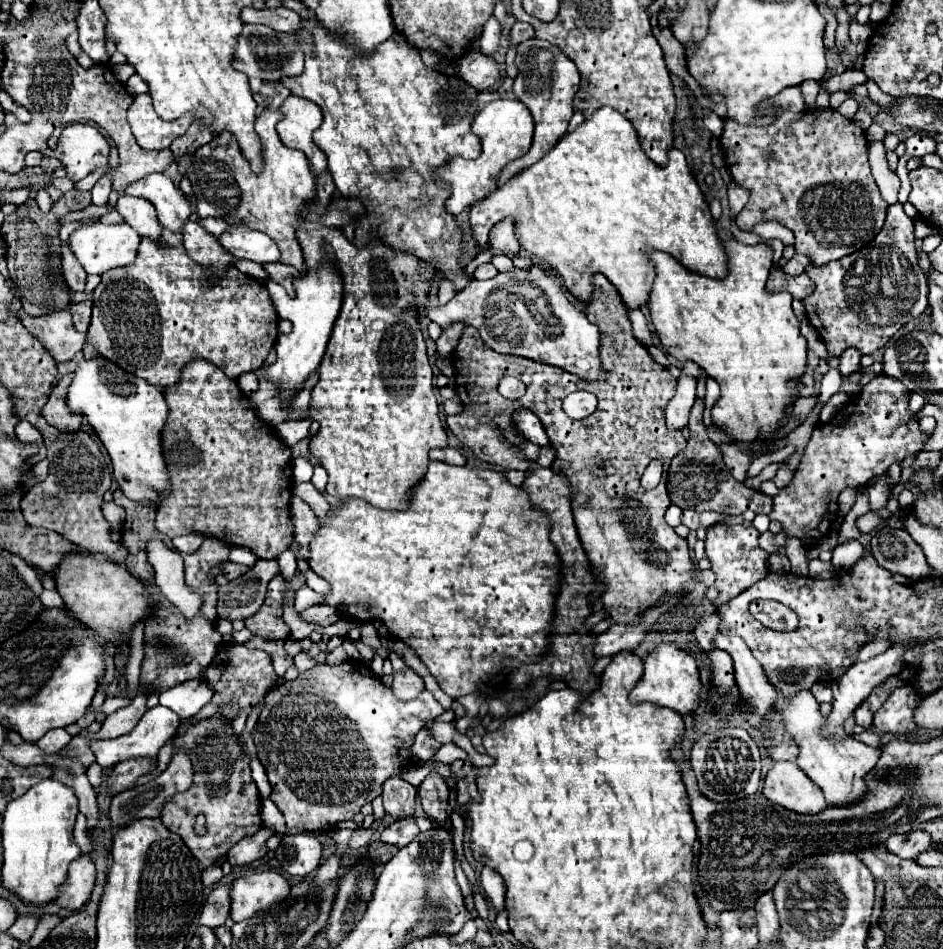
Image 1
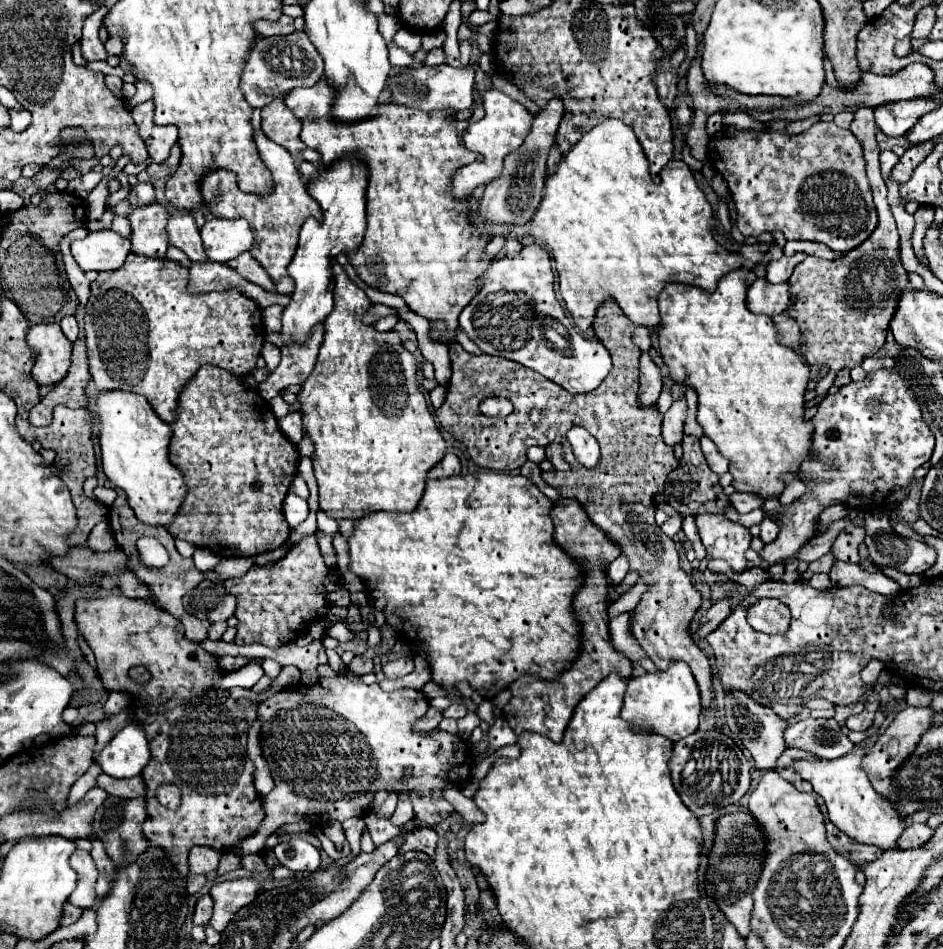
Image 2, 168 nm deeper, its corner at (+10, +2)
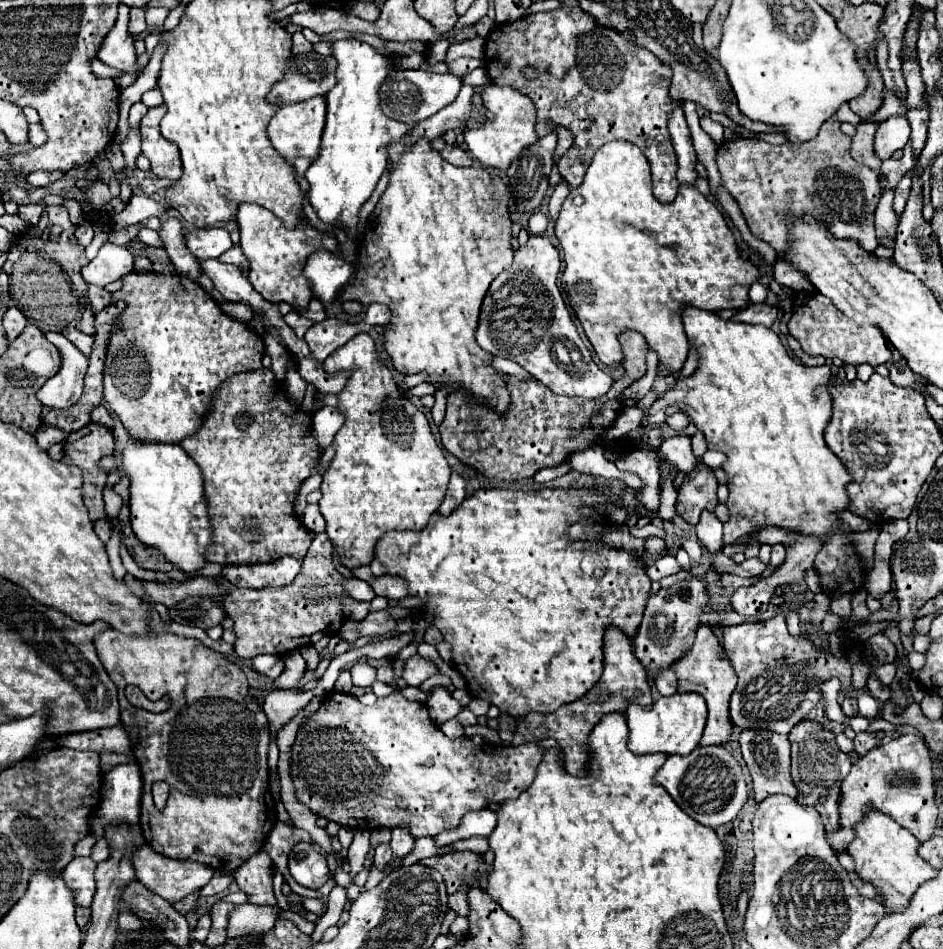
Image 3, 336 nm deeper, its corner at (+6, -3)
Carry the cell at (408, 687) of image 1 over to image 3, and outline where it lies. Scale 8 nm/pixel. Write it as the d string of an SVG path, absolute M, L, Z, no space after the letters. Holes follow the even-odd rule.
M418 653L414 655L414 657L410 657L408 661L406 661L406 667L404 667L404 681L408 683L408 685L412 685L412 687L420 687L426 679L430 679L432 675L436 675L438 673L438 667L436 667L436 663L434 661L430 661L430 659L424 659L424 657L420 657Z

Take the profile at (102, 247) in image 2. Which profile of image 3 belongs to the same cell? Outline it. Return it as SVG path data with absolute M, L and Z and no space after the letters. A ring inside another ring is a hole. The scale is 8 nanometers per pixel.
M106 243L100 247L96 259L82 269L82 277L86 283L106 287L108 283L114 283L116 279L128 275L132 271L132 263L134 257L126 247Z

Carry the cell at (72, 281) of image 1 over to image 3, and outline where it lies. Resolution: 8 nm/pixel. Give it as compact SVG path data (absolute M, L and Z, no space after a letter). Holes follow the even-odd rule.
M90 285L90 289L88 289L88 297L90 297L90 303L92 303L94 313L106 309L106 307L112 303L112 293L108 293L106 289L96 287L96 285Z

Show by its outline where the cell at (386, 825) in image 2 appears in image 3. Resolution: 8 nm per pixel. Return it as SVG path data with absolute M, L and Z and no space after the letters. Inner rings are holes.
M386 843L386 845L378 845L376 847L376 855L374 855L374 867L378 869L378 871L384 871L384 867L390 863L390 859L392 859L392 849L390 849L390 845Z

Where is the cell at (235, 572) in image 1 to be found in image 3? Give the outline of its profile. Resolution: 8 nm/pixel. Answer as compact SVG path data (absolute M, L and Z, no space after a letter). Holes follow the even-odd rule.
M320 533L314 537L308 555L302 561L302 569L290 585L282 589L234 587L224 599L224 611L234 621L234 651L238 657L254 659L264 653L280 655L312 645L324 635L336 635L344 623L342 599L346 597L346 591L342 581L344 577L332 563L332 543L326 533Z

